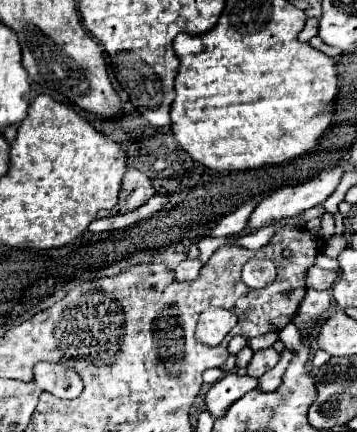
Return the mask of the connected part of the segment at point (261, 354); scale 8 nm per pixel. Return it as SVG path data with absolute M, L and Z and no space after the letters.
M273 347L255 351L251 363L247 365L247 375L251 375L251 377L261 377L261 375L267 373L269 369L273 369L277 363L279 363L279 353L277 353Z

